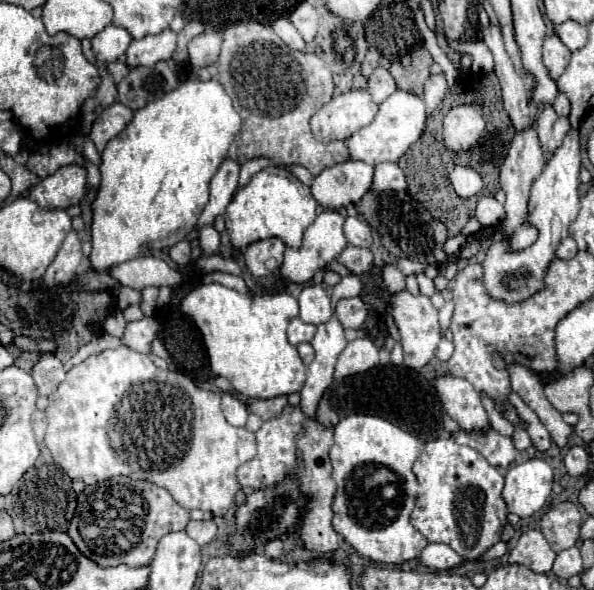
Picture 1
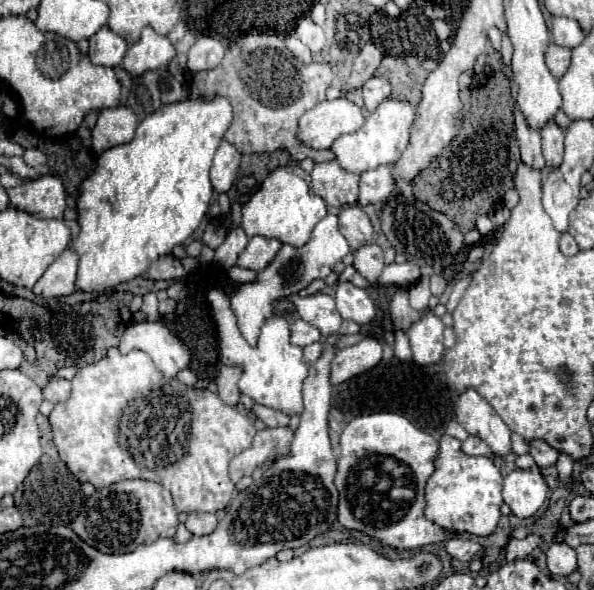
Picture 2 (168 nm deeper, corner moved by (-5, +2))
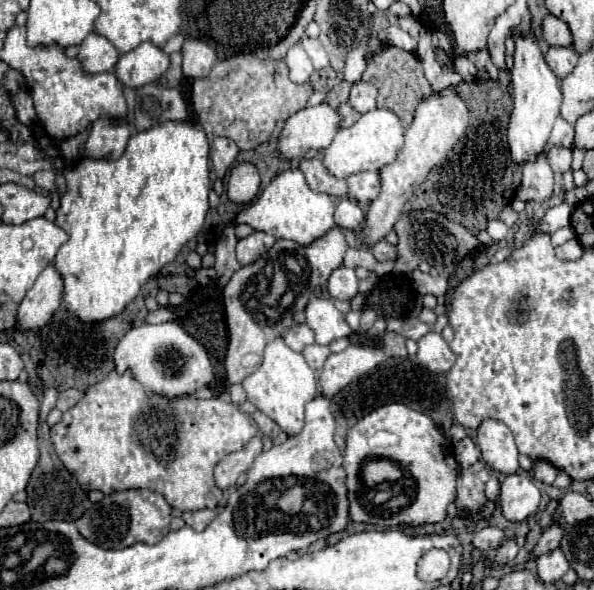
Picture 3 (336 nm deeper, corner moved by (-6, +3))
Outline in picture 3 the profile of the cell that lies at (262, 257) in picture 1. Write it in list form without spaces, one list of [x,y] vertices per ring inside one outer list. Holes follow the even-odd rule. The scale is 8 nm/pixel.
[[[255,231],[253,235],[249,235],[245,239],[239,239],[237,261],[241,265],[249,265],[255,259],[259,259],[263,253],[267,253],[273,247],[273,243],[275,243],[275,237],[271,237],[267,233],[261,233],[261,231]]]

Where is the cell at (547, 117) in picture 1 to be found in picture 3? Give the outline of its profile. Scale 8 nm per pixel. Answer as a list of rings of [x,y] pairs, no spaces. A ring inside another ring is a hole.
[[[553,147],[549,151],[549,165],[555,173],[565,173],[571,169],[571,149]]]

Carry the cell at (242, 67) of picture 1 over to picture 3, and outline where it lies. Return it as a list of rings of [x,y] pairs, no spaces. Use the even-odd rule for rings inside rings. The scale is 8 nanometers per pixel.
[[[261,53],[237,55],[227,61],[219,61],[211,69],[209,77],[193,81],[191,103],[193,103],[193,109],[197,107],[195,109],[197,125],[209,137],[223,135],[233,139],[239,149],[255,149],[257,145],[265,143],[271,137],[275,129],[275,121],[279,119],[285,121],[299,109],[322,104],[327,93],[342,81],[345,60],[346,57],[338,70],[334,70],[331,66],[316,70],[313,66],[311,79],[307,81],[310,83],[305,85],[295,85],[291,83],[291,79],[287,79],[285,61],[269,61]],[[311,93],[313,93],[312,96]],[[307,99],[309,99],[308,102]],[[305,103],[307,103],[306,106]]]

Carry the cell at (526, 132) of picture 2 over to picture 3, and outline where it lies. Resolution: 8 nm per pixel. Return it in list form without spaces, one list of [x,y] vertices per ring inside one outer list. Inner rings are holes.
[[[543,155],[525,163],[521,171],[523,171],[523,181],[521,187],[517,189],[517,199],[521,199],[523,203],[529,201],[541,203],[553,195],[553,185],[555,185],[553,171]]]

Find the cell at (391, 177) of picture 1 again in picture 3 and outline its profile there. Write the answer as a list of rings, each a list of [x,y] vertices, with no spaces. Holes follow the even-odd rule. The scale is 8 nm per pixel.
[[[375,171],[355,173],[347,179],[347,187],[349,187],[347,195],[351,199],[357,199],[359,203],[367,205],[379,195],[379,175]]]

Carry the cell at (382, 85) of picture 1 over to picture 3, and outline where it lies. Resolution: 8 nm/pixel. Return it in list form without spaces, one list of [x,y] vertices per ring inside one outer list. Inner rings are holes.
[[[359,81],[351,87],[351,93],[349,93],[349,105],[359,111],[359,113],[367,113],[367,111],[373,111],[375,109],[375,99],[377,99],[377,87],[365,83],[365,81]]]

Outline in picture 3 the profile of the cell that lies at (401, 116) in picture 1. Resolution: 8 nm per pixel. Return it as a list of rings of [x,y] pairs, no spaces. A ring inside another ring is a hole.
[[[375,109],[361,115],[351,127],[339,129],[333,143],[323,151],[323,165],[337,179],[347,179],[359,171],[379,171],[379,167],[393,163],[403,145],[403,125],[399,117],[387,109]]]

